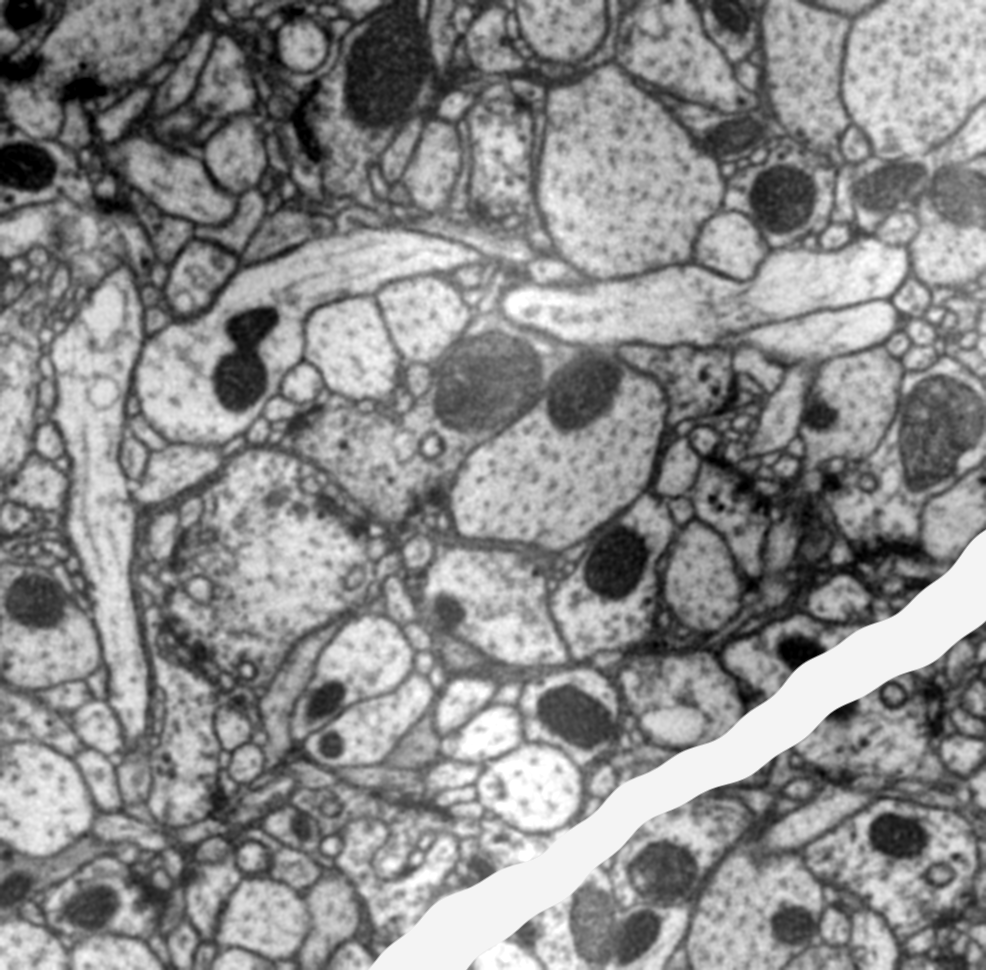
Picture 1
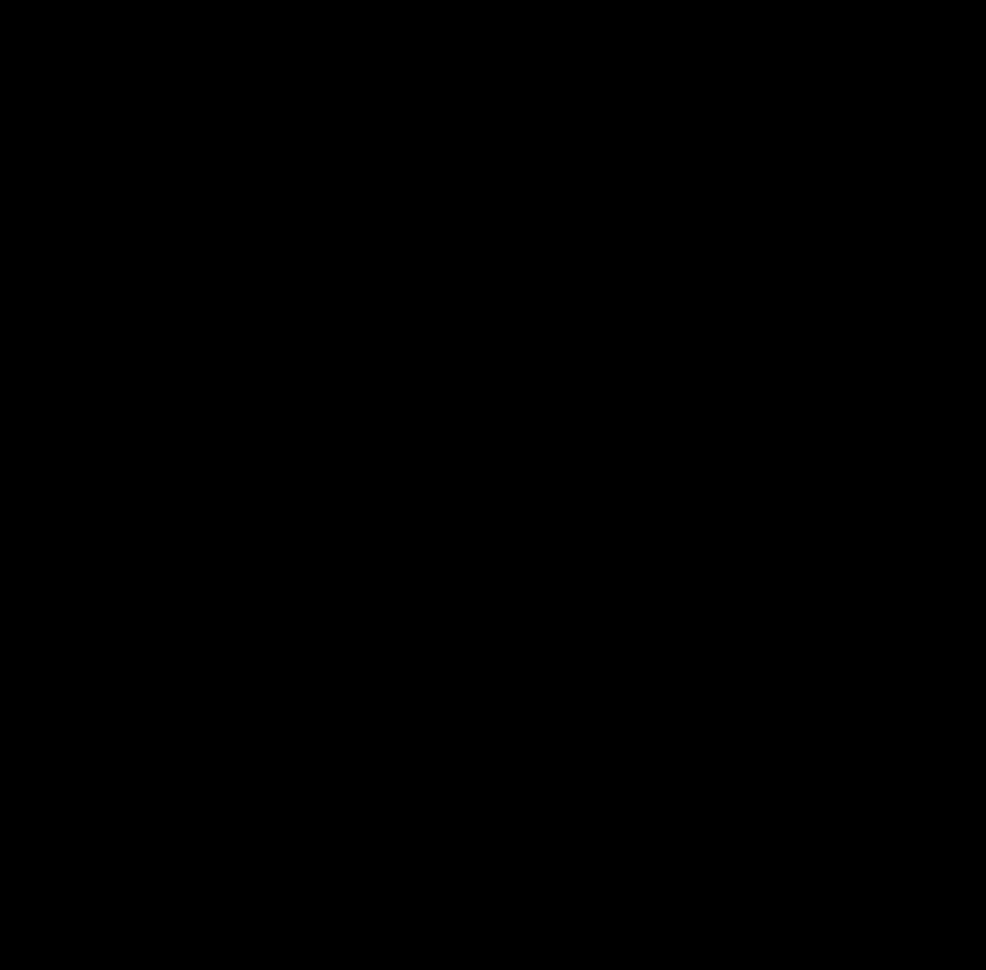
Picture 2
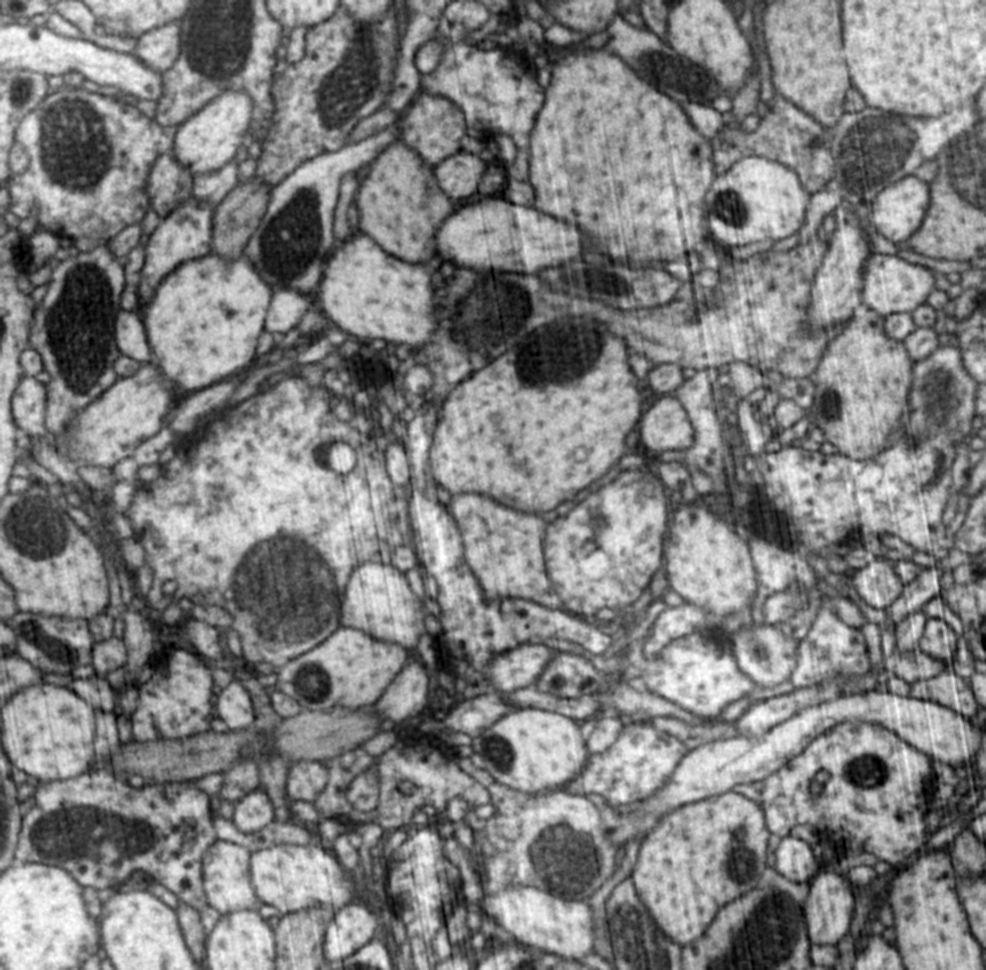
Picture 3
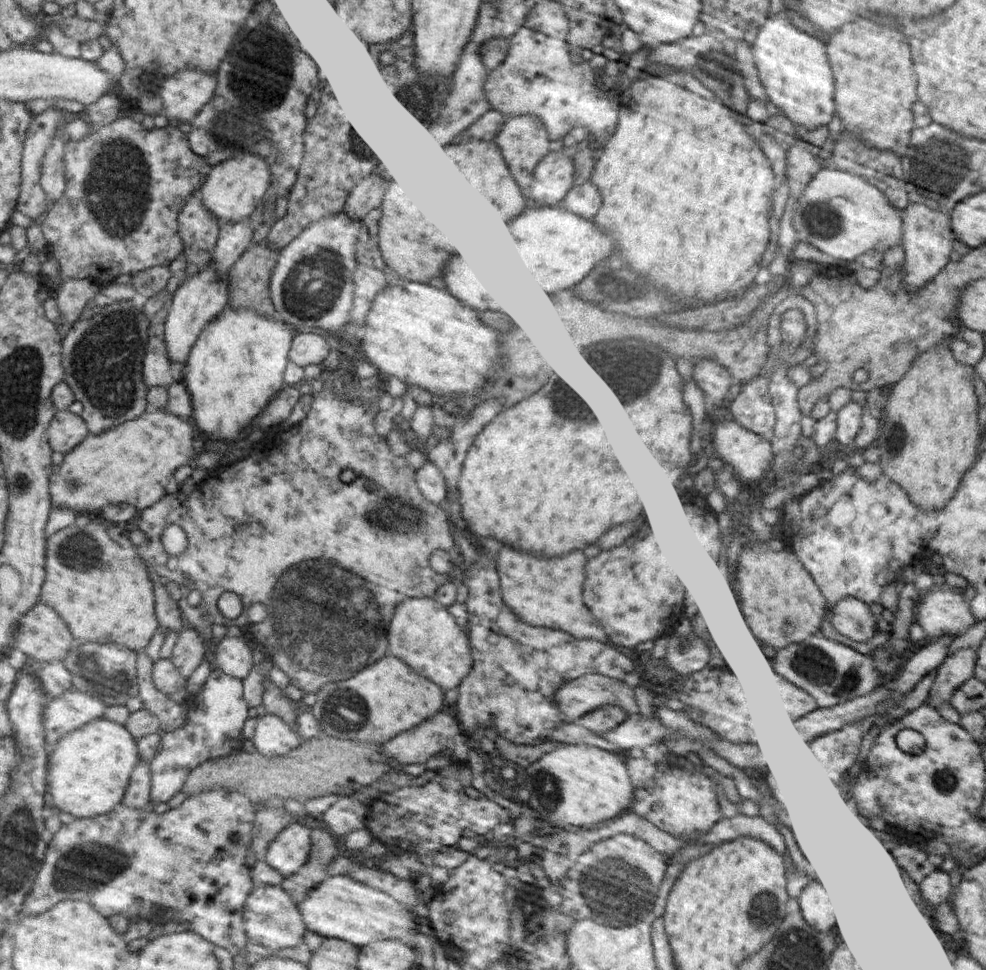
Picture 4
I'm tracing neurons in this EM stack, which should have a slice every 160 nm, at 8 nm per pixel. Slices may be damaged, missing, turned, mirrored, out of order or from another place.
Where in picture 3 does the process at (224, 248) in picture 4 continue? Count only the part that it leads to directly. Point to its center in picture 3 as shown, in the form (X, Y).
(210, 187)

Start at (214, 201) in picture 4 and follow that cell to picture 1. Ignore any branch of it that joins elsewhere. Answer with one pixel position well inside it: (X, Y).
(237, 155)

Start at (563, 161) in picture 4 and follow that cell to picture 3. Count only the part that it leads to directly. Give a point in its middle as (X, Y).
(459, 178)

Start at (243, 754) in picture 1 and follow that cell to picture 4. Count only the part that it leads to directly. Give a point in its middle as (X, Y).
(273, 737)

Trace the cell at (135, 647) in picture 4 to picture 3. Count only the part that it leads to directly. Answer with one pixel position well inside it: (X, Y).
(57, 571)

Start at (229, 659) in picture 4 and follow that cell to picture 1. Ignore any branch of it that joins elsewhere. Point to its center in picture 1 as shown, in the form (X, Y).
(234, 729)

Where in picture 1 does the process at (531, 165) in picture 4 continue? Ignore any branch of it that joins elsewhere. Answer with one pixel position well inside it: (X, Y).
(430, 180)

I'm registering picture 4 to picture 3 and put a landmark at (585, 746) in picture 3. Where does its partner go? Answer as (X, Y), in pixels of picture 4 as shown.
(616, 776)

